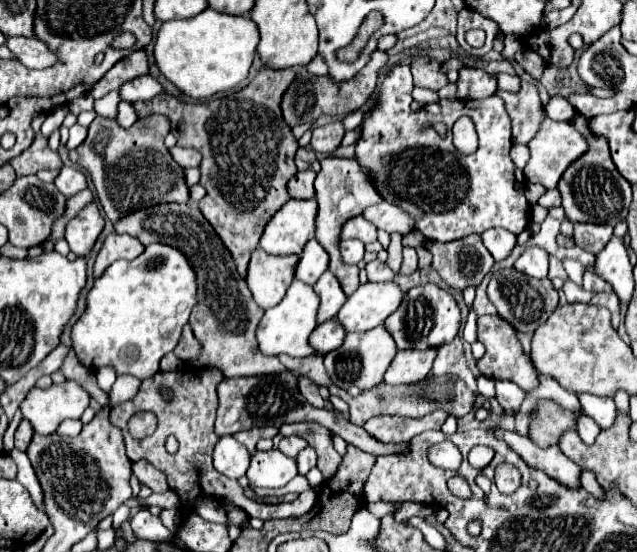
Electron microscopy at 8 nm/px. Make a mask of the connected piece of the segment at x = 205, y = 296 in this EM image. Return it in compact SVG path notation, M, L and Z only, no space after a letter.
M157 204L117 220L115 232L129 234L143 246L151 242L175 246L191 260L199 282L199 304L193 308L189 324L201 344L199 356L191 360L193 366L215 366L227 378L275 374L285 370L277 356L265 356L257 350L255 328L259 324L259 318L263 316L263 310L259 310L259 306L253 302L251 290L247 288L245 280L239 278L229 250L221 244L219 236L203 218L199 208L195 208L193 204Z

